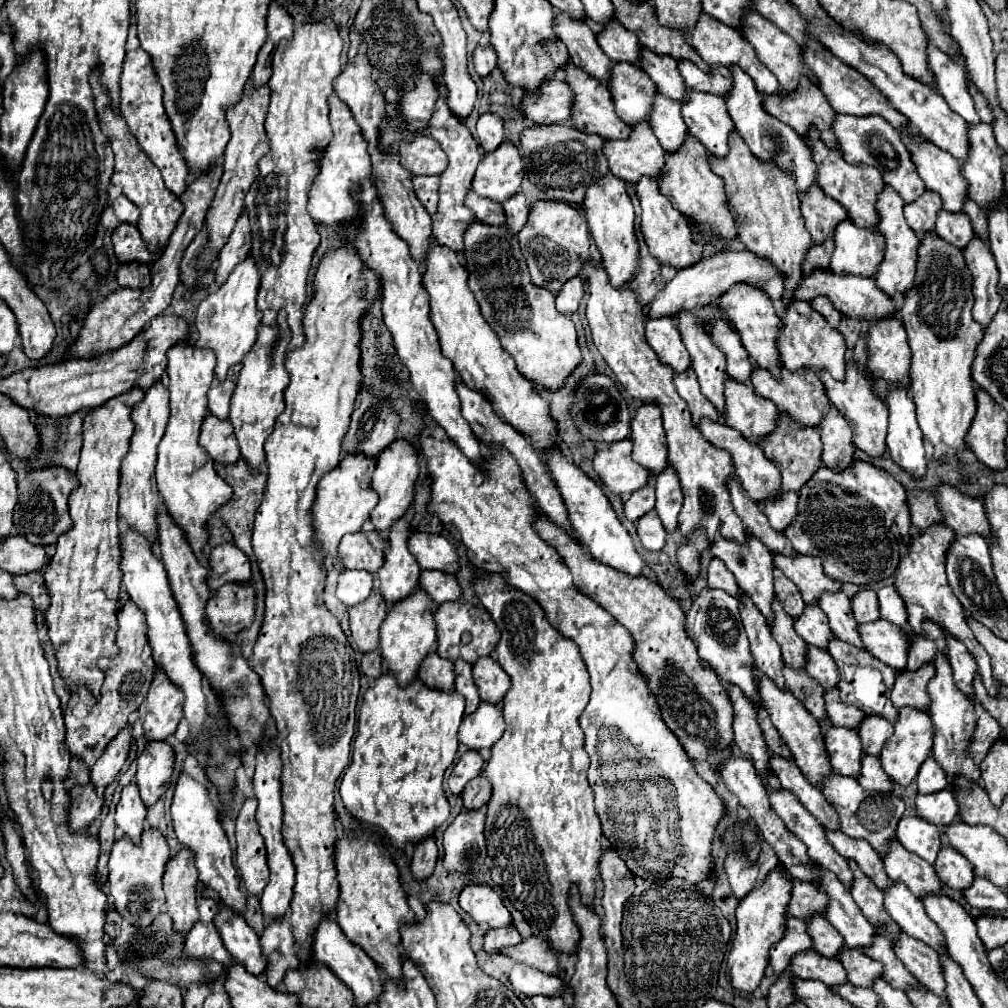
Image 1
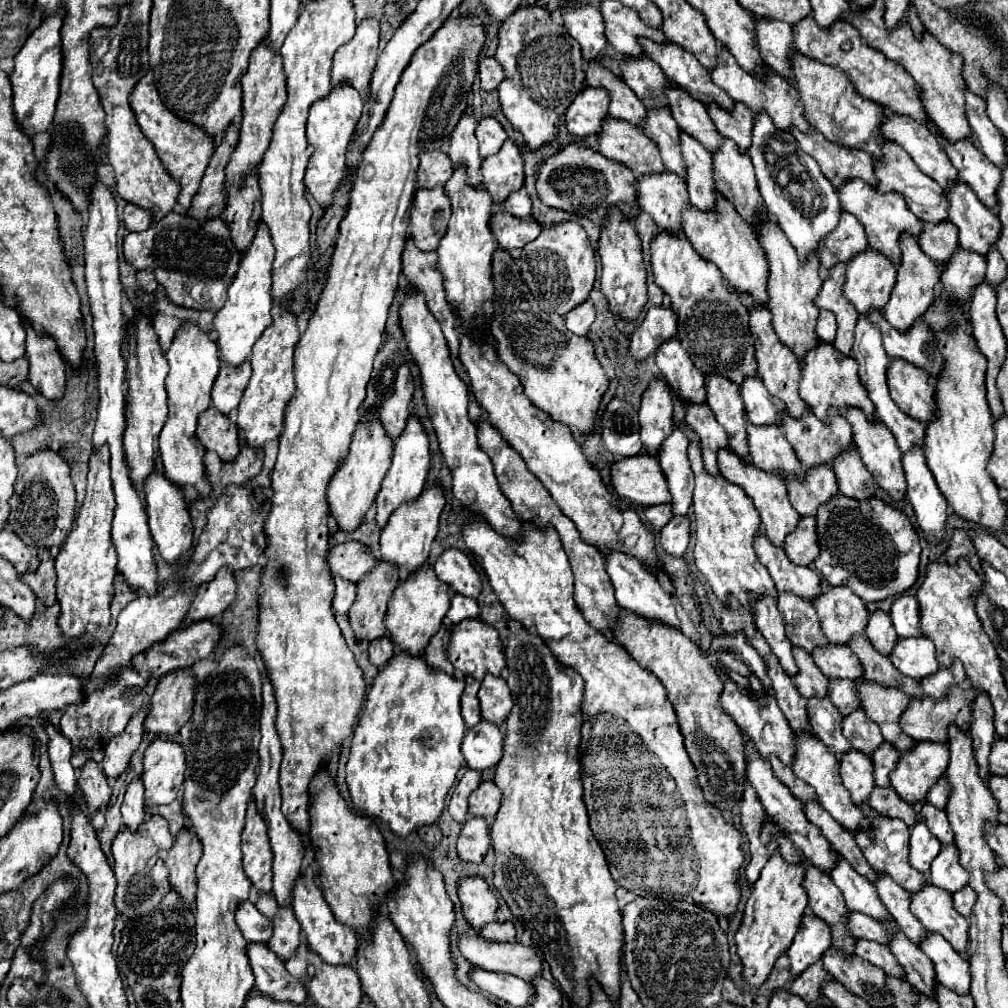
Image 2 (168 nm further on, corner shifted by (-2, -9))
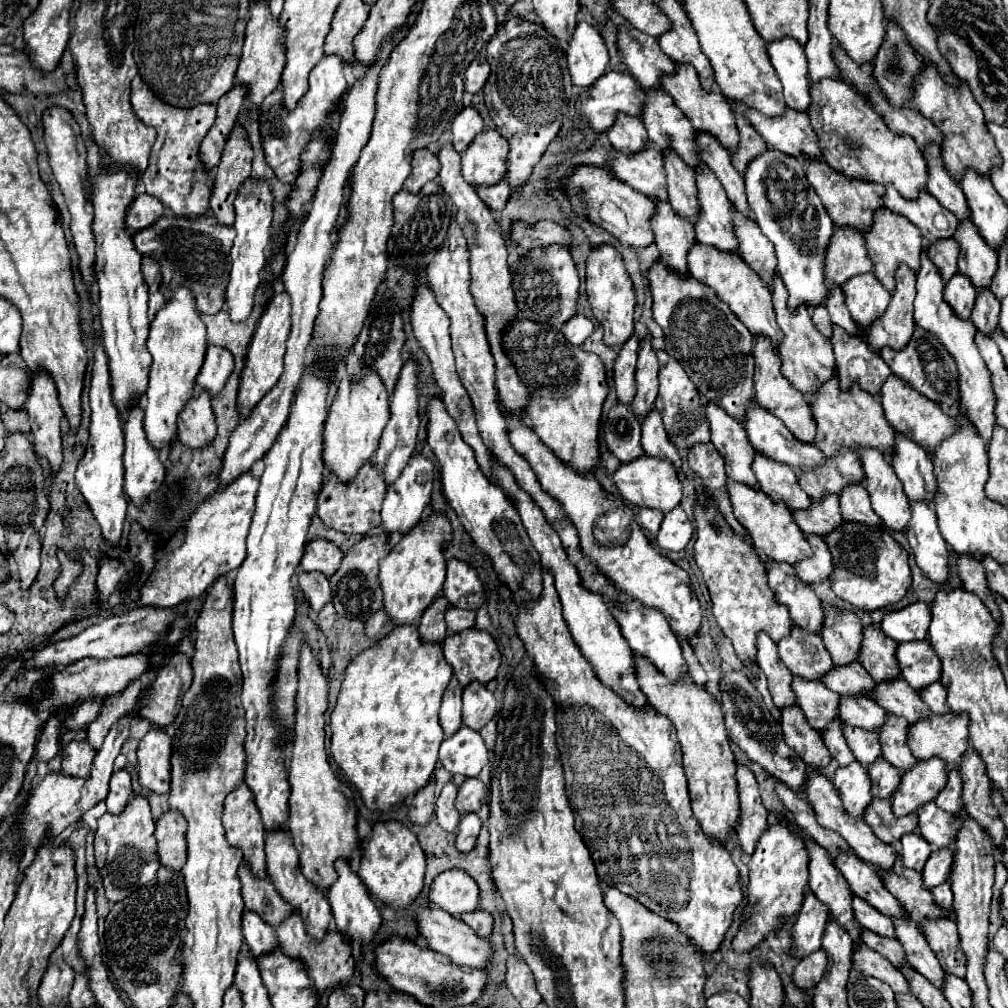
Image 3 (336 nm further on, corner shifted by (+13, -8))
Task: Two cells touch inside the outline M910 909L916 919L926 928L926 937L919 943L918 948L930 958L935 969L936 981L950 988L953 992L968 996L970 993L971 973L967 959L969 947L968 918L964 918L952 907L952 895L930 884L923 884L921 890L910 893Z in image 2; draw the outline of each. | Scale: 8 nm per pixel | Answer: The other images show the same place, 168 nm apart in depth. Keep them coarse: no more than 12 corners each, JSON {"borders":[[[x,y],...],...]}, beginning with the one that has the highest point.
{"borders":[[[926,881],[910,909],[926,931],[967,954],[970,923]],[[926,931],[918,948],[930,958],[936,981],[969,995],[967,956],[943,936]]]}

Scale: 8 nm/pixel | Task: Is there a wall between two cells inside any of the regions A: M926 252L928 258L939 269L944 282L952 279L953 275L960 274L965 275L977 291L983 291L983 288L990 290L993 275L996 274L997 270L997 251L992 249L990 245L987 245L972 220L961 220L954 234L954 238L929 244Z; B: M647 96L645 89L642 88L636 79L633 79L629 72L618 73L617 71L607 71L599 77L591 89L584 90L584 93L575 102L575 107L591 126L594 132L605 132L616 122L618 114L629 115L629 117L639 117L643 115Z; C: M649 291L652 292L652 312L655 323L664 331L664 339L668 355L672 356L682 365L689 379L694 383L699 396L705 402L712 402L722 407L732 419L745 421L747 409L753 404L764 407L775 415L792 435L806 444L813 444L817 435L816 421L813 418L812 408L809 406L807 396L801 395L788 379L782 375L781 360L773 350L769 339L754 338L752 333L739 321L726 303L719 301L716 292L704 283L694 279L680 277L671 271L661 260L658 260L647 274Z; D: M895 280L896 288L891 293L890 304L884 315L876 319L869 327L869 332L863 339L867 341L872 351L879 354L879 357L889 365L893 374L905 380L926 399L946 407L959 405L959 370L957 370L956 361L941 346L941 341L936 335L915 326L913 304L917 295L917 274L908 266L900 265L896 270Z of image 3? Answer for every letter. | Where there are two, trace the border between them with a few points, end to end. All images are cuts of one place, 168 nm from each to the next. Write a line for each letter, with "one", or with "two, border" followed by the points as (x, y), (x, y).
A: two, border (954, 238), (959, 242), (957, 273)
B: one
C: two, border (755, 338), (752, 341), (754, 361), (753, 397), (755, 403)
D: two, border (915, 326), (911, 337), (903, 347), (896, 350), (893, 347), (884, 346), (879, 353)

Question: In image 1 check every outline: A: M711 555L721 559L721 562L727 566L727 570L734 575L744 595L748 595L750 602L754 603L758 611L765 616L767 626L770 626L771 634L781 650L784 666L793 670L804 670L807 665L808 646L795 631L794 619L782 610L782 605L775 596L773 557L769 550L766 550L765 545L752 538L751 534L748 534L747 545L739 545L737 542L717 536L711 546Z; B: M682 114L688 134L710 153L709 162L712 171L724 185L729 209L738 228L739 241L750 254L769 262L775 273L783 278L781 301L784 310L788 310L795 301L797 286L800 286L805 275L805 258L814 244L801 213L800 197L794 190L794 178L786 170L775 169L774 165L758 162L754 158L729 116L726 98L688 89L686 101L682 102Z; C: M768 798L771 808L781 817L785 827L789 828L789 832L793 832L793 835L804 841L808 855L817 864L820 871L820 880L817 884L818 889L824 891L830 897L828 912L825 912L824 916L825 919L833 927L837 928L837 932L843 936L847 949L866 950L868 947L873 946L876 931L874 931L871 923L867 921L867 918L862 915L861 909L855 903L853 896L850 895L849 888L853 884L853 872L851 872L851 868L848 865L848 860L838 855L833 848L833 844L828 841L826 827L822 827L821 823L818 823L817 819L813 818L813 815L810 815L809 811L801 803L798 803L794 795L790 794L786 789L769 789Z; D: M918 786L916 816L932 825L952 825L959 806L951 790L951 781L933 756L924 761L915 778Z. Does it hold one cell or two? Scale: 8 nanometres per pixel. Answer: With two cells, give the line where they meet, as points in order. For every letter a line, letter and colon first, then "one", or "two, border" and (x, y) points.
A: two, border (776, 598), (771, 604), (774, 614), (772, 626)
B: two, border (736, 130), (728, 138), (729, 150), (722, 158), (713, 154), (710, 155)
C: two, border (818, 867), (831, 871), (848, 889)
D: two, border (950, 788), (934, 792), (918, 794)

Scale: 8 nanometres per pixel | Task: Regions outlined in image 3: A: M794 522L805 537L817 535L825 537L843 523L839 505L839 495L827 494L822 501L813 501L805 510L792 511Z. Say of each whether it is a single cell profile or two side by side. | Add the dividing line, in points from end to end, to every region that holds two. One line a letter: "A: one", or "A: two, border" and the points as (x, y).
A: one

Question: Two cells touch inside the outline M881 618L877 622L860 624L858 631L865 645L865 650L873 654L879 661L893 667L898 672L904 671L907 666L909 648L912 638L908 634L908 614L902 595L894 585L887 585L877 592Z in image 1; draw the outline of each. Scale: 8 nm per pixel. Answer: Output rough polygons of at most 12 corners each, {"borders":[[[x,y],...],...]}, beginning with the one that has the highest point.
{"borders":[[[894,585],[877,592],[880,619],[908,629],[902,595]],[[879,618],[860,624],[865,650],[898,672],[912,646],[907,629]]]}

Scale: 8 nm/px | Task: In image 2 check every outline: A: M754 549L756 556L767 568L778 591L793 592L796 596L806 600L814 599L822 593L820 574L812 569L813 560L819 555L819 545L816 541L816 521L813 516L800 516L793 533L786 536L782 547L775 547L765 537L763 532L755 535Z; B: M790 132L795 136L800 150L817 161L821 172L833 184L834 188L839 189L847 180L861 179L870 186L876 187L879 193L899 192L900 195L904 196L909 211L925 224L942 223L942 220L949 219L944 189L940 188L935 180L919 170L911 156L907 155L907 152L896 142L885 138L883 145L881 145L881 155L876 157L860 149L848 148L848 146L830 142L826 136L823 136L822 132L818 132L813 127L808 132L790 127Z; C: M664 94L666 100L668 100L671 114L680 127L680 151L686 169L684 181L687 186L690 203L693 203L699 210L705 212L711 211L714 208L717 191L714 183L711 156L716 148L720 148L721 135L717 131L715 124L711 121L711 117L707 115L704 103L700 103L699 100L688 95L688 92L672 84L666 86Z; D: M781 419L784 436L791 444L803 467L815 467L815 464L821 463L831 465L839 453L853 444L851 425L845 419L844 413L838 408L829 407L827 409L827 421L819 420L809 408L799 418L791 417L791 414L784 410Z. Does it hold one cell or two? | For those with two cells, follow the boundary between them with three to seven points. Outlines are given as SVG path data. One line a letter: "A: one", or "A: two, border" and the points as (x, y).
A: two, border (782, 546), (784, 553), (793, 562), (810, 566)
B: two, border (872, 155), (871, 161), (873, 164), (873, 175), (877, 180), (876, 186)
C: two, border (680, 129), (692, 135), (712, 152)
D: one

